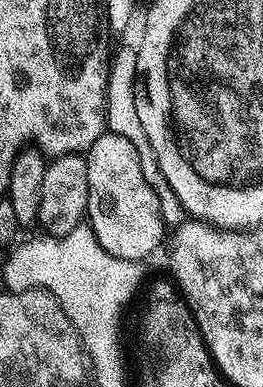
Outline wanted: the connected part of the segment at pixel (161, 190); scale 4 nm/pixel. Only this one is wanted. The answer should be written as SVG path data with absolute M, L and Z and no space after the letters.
M130 44L130 46L122 46L119 49L117 47L111 55L109 80L106 83L107 131L119 134L119 136L128 139L128 141L132 143L132 146L136 147L144 178L147 179L148 184L152 186L153 193L156 194L157 202L160 203L160 214L163 223L168 226L176 226L180 224L185 217L182 203L176 198L175 191L168 186L163 172L159 170L155 152L152 151L150 144L147 142L147 135L144 134L144 128L140 125L140 118L137 117L136 113L134 78L137 57L137 47L132 44Z

